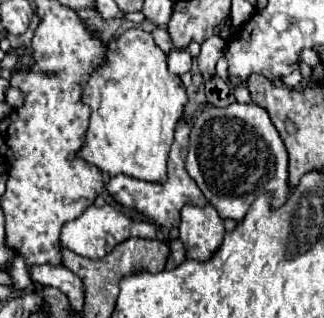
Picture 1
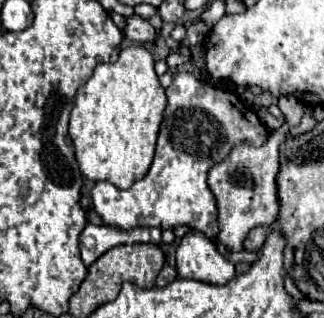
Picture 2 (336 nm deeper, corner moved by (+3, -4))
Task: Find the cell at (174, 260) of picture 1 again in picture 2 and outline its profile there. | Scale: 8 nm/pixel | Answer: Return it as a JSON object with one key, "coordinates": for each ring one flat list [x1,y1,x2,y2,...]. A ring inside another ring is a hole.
{"coordinates":[[166,264,166,266,160,270,158,278,156,278,156,286,166,286,168,282,172,282,172,280,176,280,176,278,178,278,176,268,170,266,170,264]]}

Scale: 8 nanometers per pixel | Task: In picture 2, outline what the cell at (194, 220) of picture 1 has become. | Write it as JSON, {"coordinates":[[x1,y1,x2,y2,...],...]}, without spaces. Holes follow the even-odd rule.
{"coordinates":[[190,230,182,238,176,250,176,268,180,278,192,278,208,284,226,284,236,276,234,264,218,252,216,240,198,230]]}

